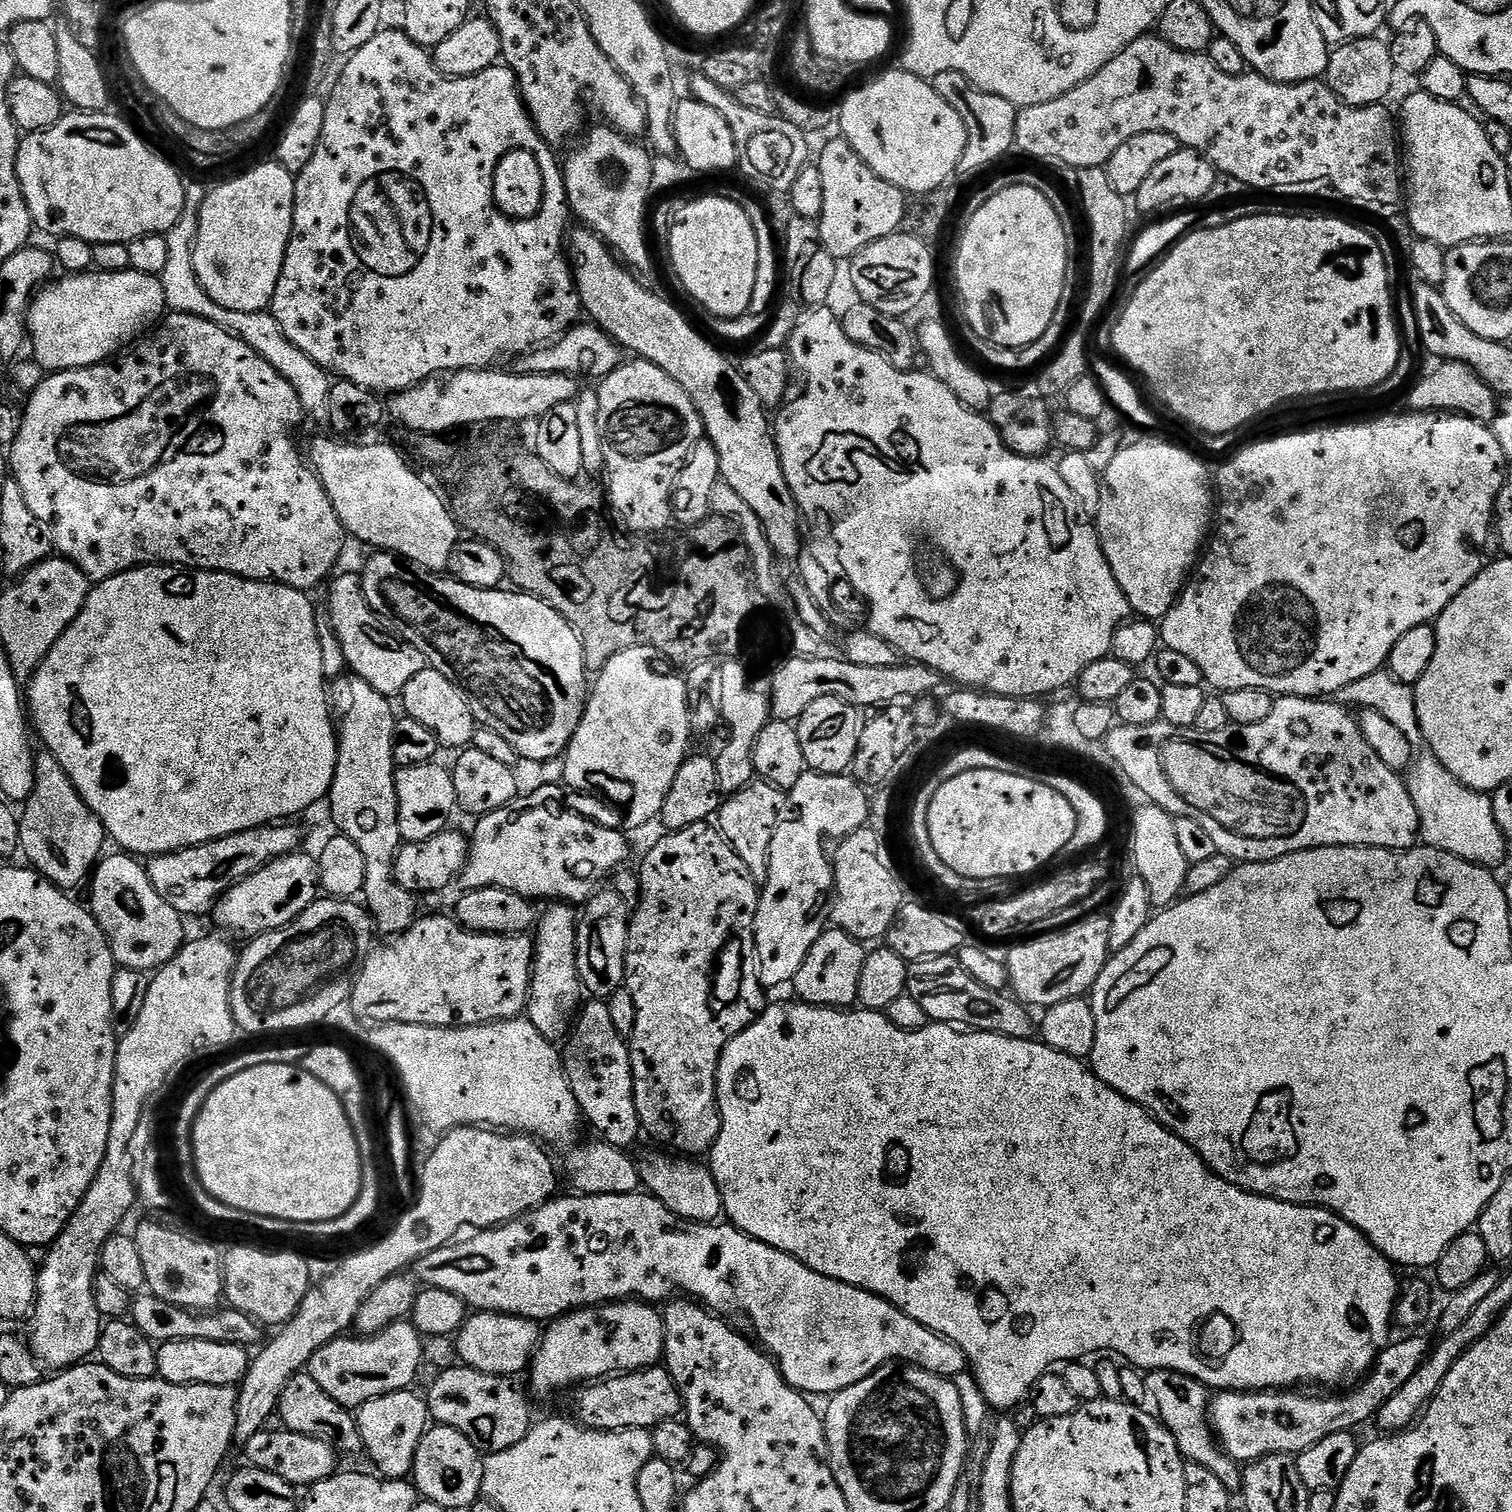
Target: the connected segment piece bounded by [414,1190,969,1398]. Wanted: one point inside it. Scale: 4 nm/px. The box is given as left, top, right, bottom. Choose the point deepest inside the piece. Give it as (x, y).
(581, 1251)

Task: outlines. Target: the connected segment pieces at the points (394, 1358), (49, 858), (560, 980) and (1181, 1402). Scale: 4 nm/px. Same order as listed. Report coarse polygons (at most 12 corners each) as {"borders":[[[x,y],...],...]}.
{"borders":[[[411,1322],[337,1338],[307,1375],[359,1410],[413,1387],[423,1339]],[[35,757],[20,852],[57,888],[89,879],[102,822],[58,758]],[[553,903],[534,928],[526,1018],[560,1042],[582,1007],[578,916]],[[1148,1372],[1158,1419],[1189,1464],[1236,1490],[1242,1468],[1210,1423],[1210,1390],[1186,1374]]]}

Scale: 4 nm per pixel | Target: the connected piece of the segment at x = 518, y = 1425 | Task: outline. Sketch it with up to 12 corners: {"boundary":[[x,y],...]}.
{"boundary":[[467,1366],[436,1377],[437,1425],[481,1454],[510,1450],[534,1417],[509,1377]]}

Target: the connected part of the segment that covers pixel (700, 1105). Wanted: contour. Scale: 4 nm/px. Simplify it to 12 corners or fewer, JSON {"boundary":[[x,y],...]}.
{"boundary":[[711,823],[638,868],[624,987],[645,1137],[700,1158],[766,1007],[761,889]]}

